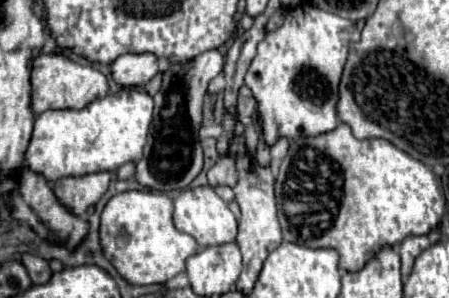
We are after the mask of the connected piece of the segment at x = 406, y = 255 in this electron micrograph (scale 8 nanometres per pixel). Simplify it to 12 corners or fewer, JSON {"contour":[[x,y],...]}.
{"contour":[[411,235],[399,245],[401,275],[409,277],[415,257],[431,243]]}

